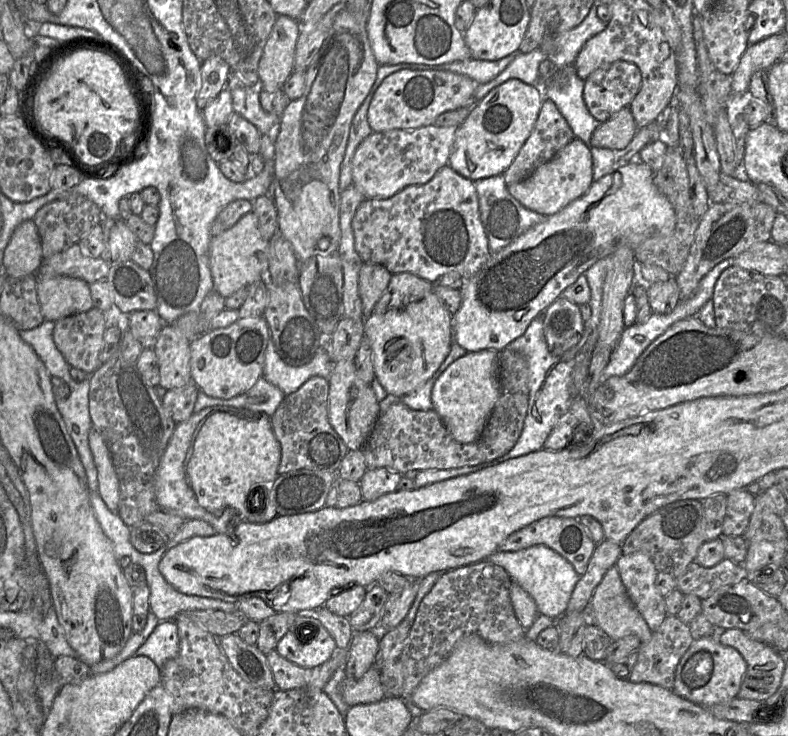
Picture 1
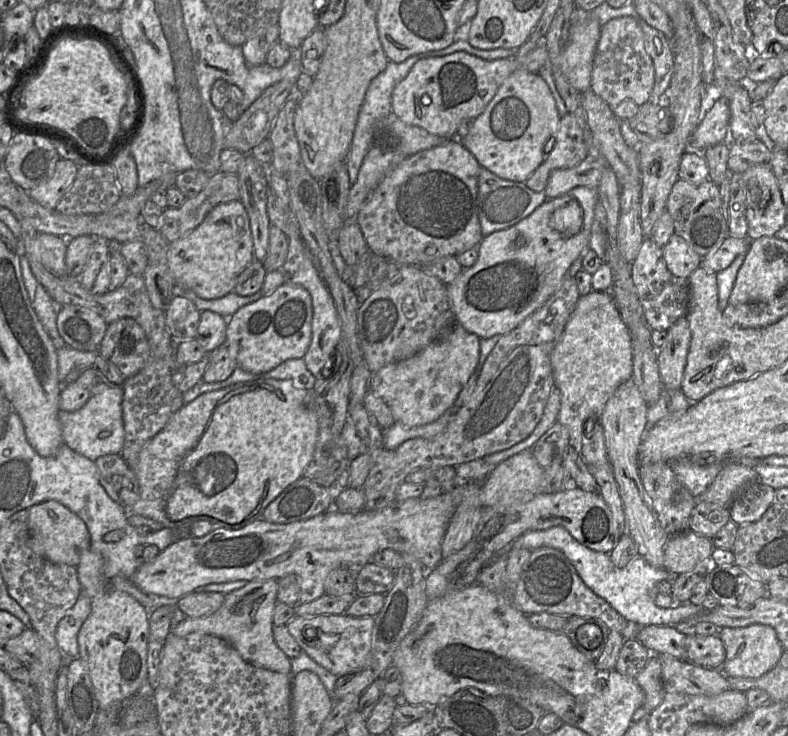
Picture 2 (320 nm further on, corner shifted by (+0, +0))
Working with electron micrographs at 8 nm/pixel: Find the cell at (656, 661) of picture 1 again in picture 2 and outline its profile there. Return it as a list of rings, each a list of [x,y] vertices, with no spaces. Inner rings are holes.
[[[689,634],[686,639],[687,661],[708,669],[721,669],[726,649],[718,635]]]

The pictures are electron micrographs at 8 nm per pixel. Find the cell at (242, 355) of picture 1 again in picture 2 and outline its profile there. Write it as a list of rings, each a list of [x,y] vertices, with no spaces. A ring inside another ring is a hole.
[[[285,282],[268,296],[241,307],[227,318],[225,344],[232,356],[235,357],[237,367],[244,371],[262,375],[271,371],[289,359],[303,359],[311,343],[311,322],[313,307],[311,296],[303,287]]]

